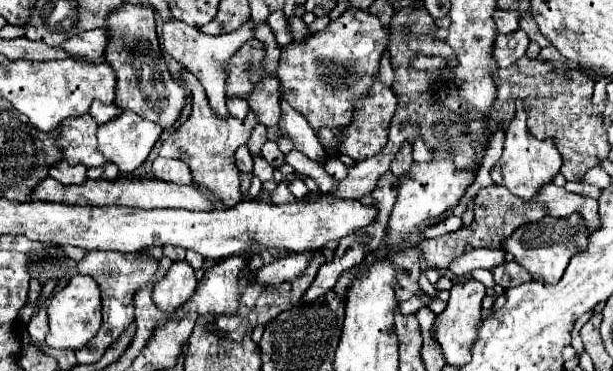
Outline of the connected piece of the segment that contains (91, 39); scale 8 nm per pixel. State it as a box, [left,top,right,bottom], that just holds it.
[63,28,109,58]

